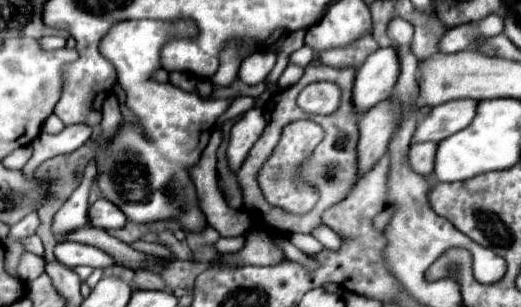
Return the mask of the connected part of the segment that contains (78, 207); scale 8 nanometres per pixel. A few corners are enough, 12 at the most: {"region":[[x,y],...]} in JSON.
{"region":[[95,159],[85,165],[83,181],[57,211],[57,241],[87,223],[89,191],[97,177]]}

